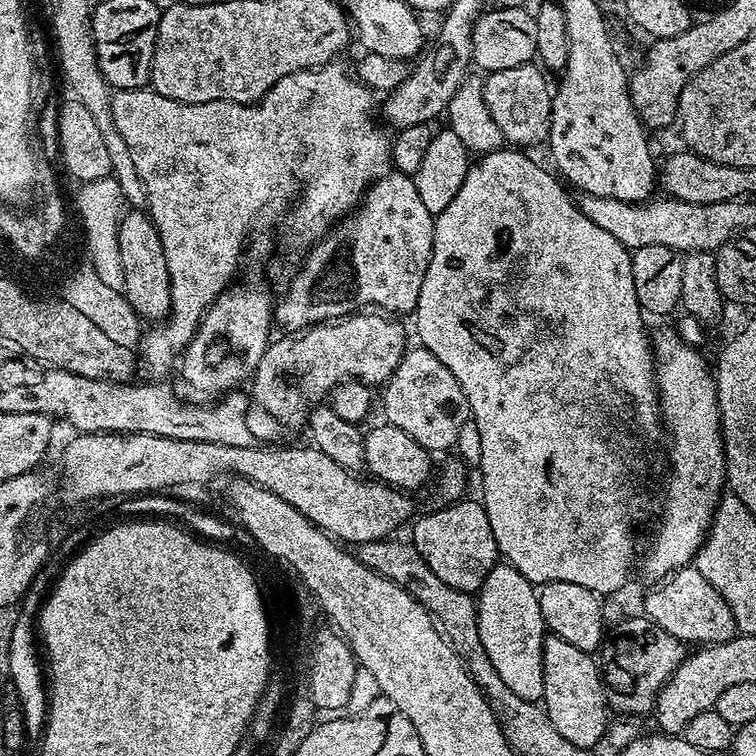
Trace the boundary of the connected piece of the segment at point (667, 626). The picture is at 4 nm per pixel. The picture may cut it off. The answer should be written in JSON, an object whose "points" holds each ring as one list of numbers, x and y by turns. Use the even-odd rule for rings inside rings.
{"points":[[695,566,680,568,663,582,652,586,644,596,642,612,662,630,666,630,666,634,688,646,721,644,738,635,734,614,730,612,726,598,722,598,722,594,710,586,706,578,702,578]]}

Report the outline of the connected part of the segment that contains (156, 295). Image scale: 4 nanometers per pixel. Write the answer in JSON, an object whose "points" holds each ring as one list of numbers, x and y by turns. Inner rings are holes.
{"points":[[128,210,123,213,117,236,125,279,124,296,137,315,145,321,163,321,172,311,172,291,170,290,170,270,166,270,166,254,162,250,160,231,154,226,147,211]]}

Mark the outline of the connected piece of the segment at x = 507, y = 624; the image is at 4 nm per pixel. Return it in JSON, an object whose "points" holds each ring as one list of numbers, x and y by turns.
{"points":[[498,562,490,574,486,574,486,582,482,582,475,602,478,634,482,638,482,646,486,646,486,658,490,658,502,682,506,682,518,698,539,701,544,695,542,646,546,629,537,589,507,562]]}

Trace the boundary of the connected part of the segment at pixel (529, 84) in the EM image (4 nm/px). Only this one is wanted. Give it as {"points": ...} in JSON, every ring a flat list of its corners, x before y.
{"points":[[532,62,506,70,489,72,483,77,486,110,490,118,494,118,498,130,502,130,505,141,509,145,543,145,547,141,552,113,552,92,550,84,548,88,547,78,549,79,545,69]]}

